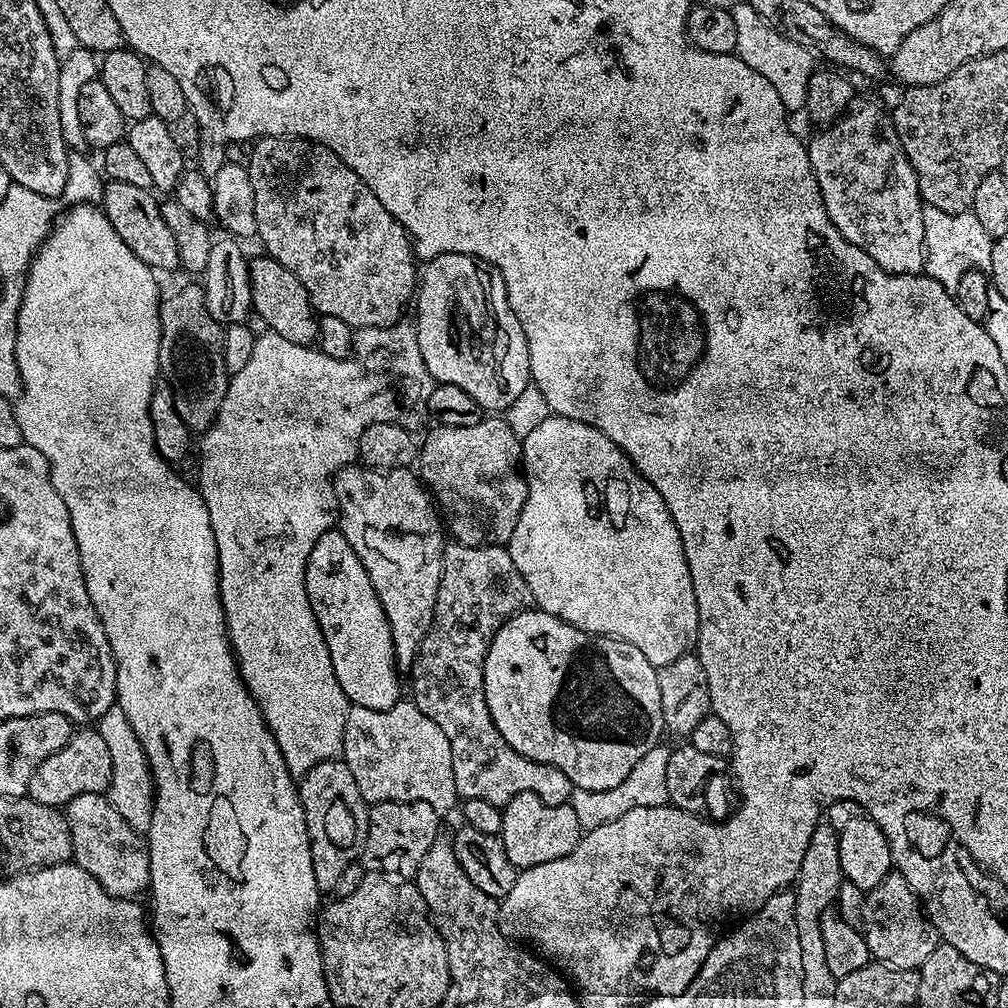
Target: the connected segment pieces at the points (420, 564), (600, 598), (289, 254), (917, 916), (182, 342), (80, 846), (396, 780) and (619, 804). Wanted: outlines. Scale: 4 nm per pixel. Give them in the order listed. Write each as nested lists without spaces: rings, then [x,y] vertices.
[[[353,462],[336,471],[332,478],[332,493],[336,496],[338,531],[354,548],[354,554],[358,554],[366,574],[370,576],[370,586],[374,586],[374,594],[378,594],[378,602],[382,602],[382,610],[390,622],[396,667],[411,669],[432,625],[434,602],[440,589],[446,532],[438,509],[419,475],[408,468],[377,470]]]
[[[549,414],[546,422],[539,424],[531,434],[522,437],[522,475],[528,487],[528,497],[522,506],[518,526],[514,526],[514,534],[506,547],[514,562],[514,570],[518,570],[518,574],[522,574],[522,582],[530,586],[535,607],[583,632],[590,632],[594,636],[613,636],[616,640],[630,642],[630,646],[638,646],[638,650],[646,654],[646,662],[650,662],[658,670],[674,662],[674,658],[689,655],[695,649],[698,638],[698,598],[694,598],[694,582],[690,578],[682,534],[678,534],[678,526],[674,526],[674,518],[670,510],[666,510],[662,494],[658,494],[658,490],[650,486],[647,478],[632,465],[628,455],[613,440],[606,438],[602,430],[581,420]]]
[[[291,136],[259,137],[251,145],[246,167],[250,174],[250,182],[254,186],[256,236],[264,243],[263,251],[267,255],[273,256],[278,262],[282,262],[282,266],[286,266],[286,270],[290,270],[290,274],[294,274],[294,278],[298,278],[298,282],[302,282],[302,286],[306,286],[312,307],[316,309],[317,313],[320,316],[342,318],[342,322],[346,322],[354,330],[388,328],[391,324],[401,323],[403,316],[400,315],[403,314],[407,304],[409,307],[413,303],[418,287],[418,257],[416,251],[412,249],[412,237],[392,217],[390,210],[386,210],[386,206],[382,206],[382,202],[378,202],[378,198],[374,198],[374,190],[370,190],[370,186],[366,186],[366,182],[362,178],[358,178],[358,174],[354,174],[354,170],[350,166],[346,166],[346,162],[342,162],[342,158],[338,158],[338,154],[334,154],[326,146],[316,144],[312,140],[301,140]]]
[[[895,870],[882,878],[878,886],[864,893],[862,918],[862,931],[869,957],[881,964],[889,964],[891,968],[917,971],[942,943],[936,927],[928,921],[924,905],[920,903],[906,878],[902,878],[902,874]]]
[[[199,283],[184,284],[172,297],[163,301],[160,309],[160,376],[171,386],[176,395],[178,414],[182,422],[186,422],[189,433],[203,434],[216,420],[218,410],[222,406],[222,398],[226,398],[230,373],[224,365],[224,328],[211,317],[207,309],[204,289]]]
[[[95,792],[94,794],[78,794],[66,805],[68,829],[72,839],[72,860],[86,874],[90,874],[111,896],[125,898],[139,897],[139,892],[150,885],[150,858],[145,837],[135,832],[114,810],[107,795]]]
[[[401,698],[390,710],[349,707],[342,759],[369,805],[387,800],[426,802],[426,806],[434,806],[436,812],[447,814],[458,804],[450,738],[446,738],[438,722],[430,722],[411,699]]]
[[[661,742],[641,758],[634,770],[614,786],[614,790],[582,790],[573,788],[570,801],[574,814],[578,814],[581,829],[587,830],[606,826],[606,822],[614,822],[614,818],[622,818],[626,810],[638,810],[638,806],[662,806],[668,804],[668,791],[666,790],[666,766],[670,763],[672,748]]]

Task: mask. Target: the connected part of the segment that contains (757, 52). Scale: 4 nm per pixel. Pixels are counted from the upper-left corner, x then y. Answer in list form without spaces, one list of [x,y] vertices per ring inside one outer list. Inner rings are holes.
[[[747,2],[730,9],[734,18],[734,26],[738,30],[738,42],[736,52],[740,60],[750,66],[750,70],[758,70],[774,90],[778,90],[778,98],[782,98],[785,108],[789,113],[799,113],[806,102],[806,86],[810,82],[814,65],[812,65],[813,53],[803,48],[798,42],[790,42],[781,32],[768,25],[768,21],[752,9]]]

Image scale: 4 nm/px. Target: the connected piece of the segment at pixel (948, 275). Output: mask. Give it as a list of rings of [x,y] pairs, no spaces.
[[[925,204],[922,210],[922,226],[924,272],[948,292],[955,293],[956,287],[967,271],[986,270],[990,266],[990,250],[994,241],[986,234],[986,230],[982,230],[982,222],[978,222],[978,218],[970,210],[946,214],[946,210],[938,210],[938,206]]]

